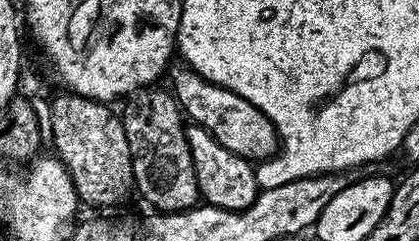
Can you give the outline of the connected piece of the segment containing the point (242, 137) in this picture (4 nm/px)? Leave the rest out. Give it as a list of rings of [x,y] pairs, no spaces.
[[[180,63],[173,64],[168,71],[170,77],[171,92],[178,100],[178,104],[183,109],[183,114],[195,125],[204,127],[205,130],[213,136],[222,147],[232,151],[233,154],[240,155],[251,163],[263,163],[268,161],[273,155],[277,154],[280,149],[280,140],[276,126],[271,119],[255,107],[250,101],[228,88],[220,87],[218,84],[205,80],[199,73],[195,72],[190,66]]]

